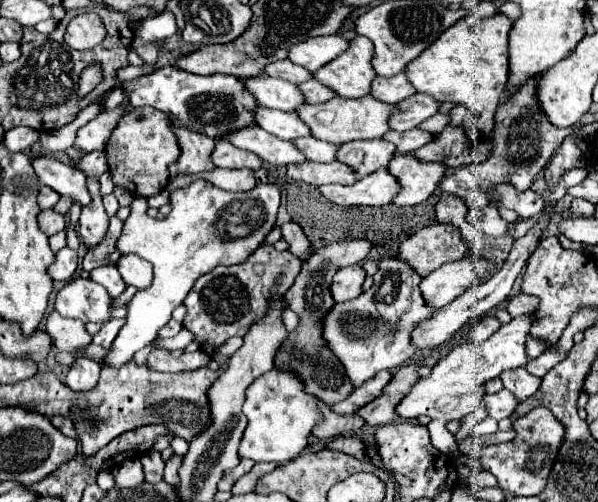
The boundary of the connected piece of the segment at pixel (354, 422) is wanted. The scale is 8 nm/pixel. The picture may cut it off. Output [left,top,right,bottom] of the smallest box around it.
[313,403,365,441]

